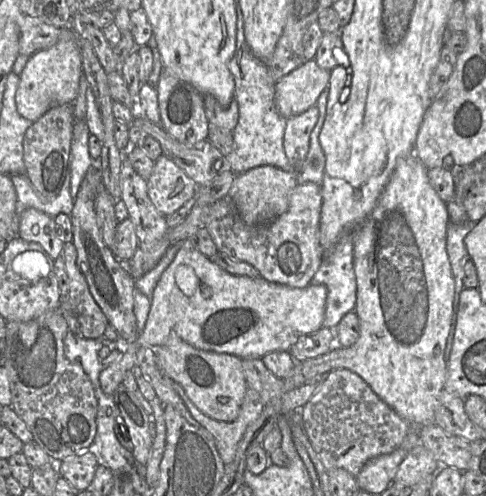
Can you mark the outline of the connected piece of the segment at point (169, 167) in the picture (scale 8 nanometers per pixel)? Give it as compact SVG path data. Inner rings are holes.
M164 154L154 161L154 167L147 179L148 196L156 210L163 216L168 216L180 209L197 191L197 184L180 167Z

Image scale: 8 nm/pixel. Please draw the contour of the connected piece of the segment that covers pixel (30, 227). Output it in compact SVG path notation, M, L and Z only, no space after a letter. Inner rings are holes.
M28 208L17 218L17 236L38 243L55 261L62 255L64 242L57 235L54 217Z

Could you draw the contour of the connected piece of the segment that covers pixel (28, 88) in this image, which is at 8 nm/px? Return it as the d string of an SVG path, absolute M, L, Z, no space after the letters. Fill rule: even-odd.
M78 26L62 28L60 38L55 45L29 57L20 74L20 82L15 96L17 111L23 118L35 122L51 108L72 104L76 99L80 77L83 74L77 31L80 31Z

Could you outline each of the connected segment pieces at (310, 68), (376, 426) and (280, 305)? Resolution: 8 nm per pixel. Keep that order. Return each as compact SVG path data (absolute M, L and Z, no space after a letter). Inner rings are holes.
M315 59L305 61L275 83L278 112L288 120L316 105L329 80L330 71L319 67Z
M345 368L330 371L299 413L305 433L326 469L343 468L355 477L371 459L399 448L411 429L358 374Z
M189 239L185 240L157 282L143 331L128 345L120 359L101 371L101 389L105 394L113 395L126 373L132 372L136 365L138 351L163 346L170 335L176 335L200 350L232 354L241 359L288 351L301 336L323 327L327 294L327 288L322 284L293 288L262 277L232 275L195 249ZM182 265L191 267L197 277L197 288L189 297L176 284L175 273Z

